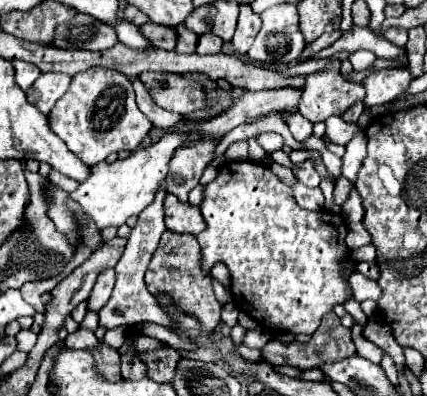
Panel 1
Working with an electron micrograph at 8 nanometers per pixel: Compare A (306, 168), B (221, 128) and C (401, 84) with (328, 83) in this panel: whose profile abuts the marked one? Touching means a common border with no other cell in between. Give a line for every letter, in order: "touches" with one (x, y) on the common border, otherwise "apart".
A: apart
B: touches (299, 98)
C: touches (365, 92)

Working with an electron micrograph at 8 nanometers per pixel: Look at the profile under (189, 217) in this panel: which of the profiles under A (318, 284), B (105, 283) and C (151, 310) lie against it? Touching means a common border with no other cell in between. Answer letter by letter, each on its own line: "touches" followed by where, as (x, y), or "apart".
A: touches (204, 221)
B: apart
C: touches (163, 212)

